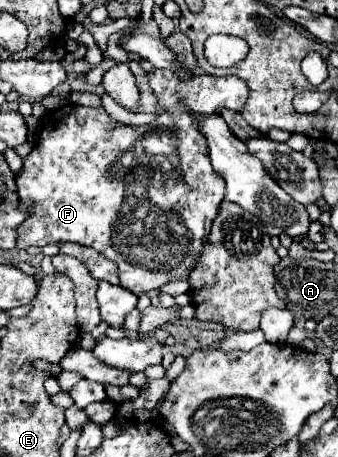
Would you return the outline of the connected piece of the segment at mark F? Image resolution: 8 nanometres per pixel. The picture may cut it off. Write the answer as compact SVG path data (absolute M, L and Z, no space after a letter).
M171 70L151 72L149 86L167 118L177 118L177 126L169 126L169 132L159 138L161 154L151 154L147 148L143 150L143 146L147 146L145 138L149 132L145 126L135 128L121 124L113 120L103 106L87 108L65 104L41 118L39 140L29 156L23 158L23 168L17 174L21 206L31 214L31 218L19 226L17 248L27 250L29 246L47 246L51 242L77 242L91 246L119 266L121 286L133 294L159 290L167 282L189 276L189 270L193 270L193 262L197 262L197 254L201 254L207 242L211 222L225 196L225 180L211 166L205 136L201 134L199 122L193 114L219 114L221 108L241 112L249 98L249 86L237 76L217 78L209 74L193 76L189 82L181 82L181 78L177 78Z

